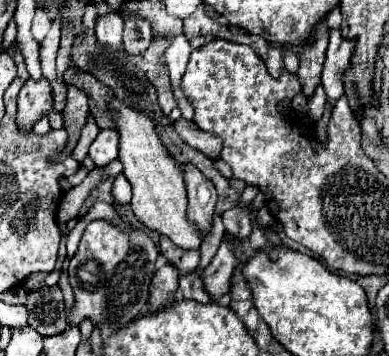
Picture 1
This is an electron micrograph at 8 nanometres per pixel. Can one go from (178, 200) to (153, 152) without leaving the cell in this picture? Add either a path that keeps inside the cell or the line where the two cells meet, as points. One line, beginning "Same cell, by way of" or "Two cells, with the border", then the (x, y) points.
Same cell, by way of (157, 158)

